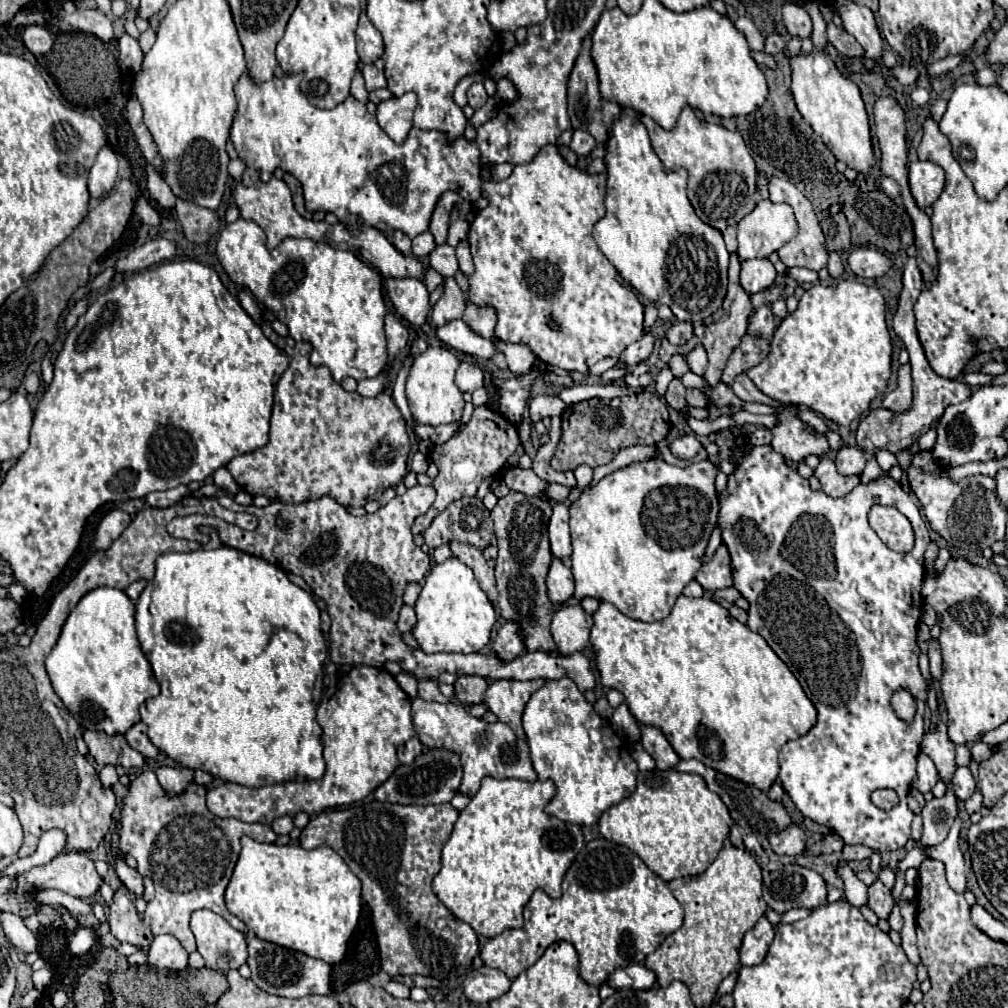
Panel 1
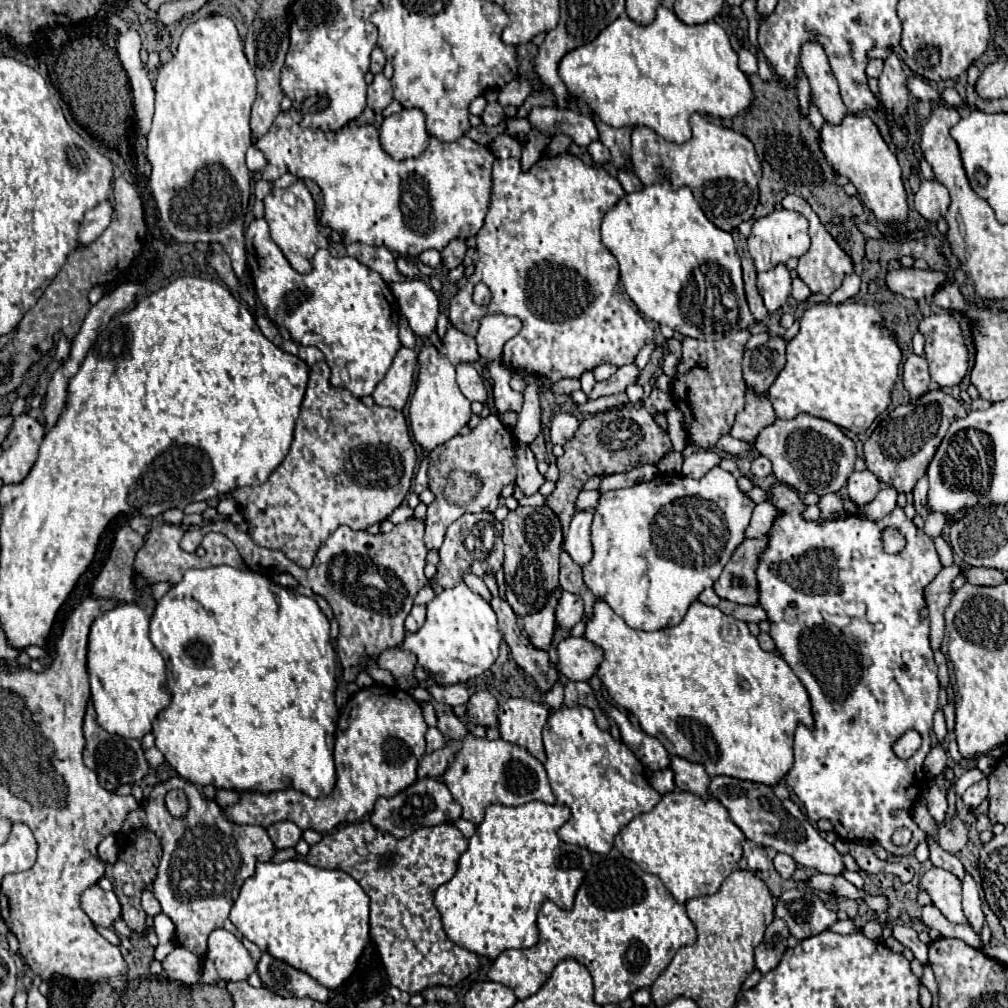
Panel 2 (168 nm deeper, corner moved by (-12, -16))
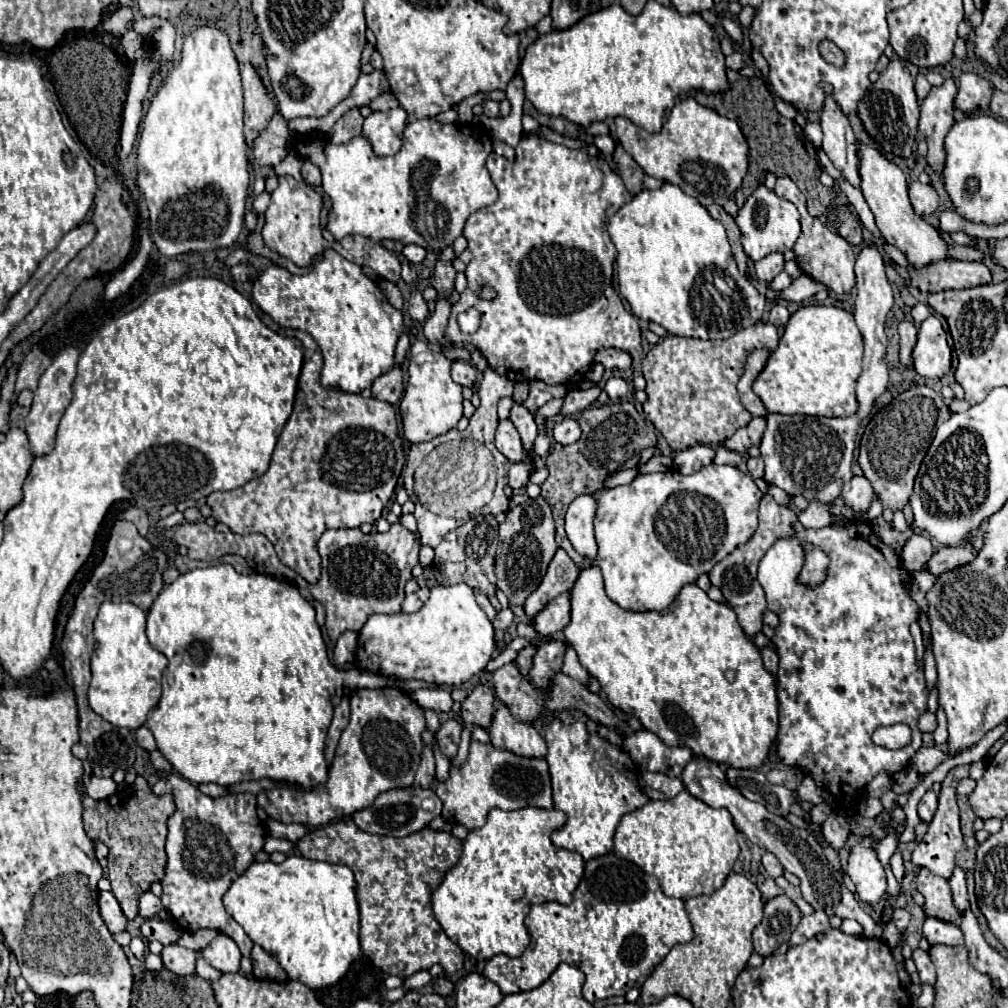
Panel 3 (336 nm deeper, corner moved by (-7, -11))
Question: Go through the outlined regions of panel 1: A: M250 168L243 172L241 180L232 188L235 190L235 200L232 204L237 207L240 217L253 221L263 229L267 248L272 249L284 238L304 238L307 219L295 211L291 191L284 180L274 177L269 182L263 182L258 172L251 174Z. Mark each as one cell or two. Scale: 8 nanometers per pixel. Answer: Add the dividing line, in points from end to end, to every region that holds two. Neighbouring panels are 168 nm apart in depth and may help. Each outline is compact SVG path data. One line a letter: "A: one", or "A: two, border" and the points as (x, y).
A: one

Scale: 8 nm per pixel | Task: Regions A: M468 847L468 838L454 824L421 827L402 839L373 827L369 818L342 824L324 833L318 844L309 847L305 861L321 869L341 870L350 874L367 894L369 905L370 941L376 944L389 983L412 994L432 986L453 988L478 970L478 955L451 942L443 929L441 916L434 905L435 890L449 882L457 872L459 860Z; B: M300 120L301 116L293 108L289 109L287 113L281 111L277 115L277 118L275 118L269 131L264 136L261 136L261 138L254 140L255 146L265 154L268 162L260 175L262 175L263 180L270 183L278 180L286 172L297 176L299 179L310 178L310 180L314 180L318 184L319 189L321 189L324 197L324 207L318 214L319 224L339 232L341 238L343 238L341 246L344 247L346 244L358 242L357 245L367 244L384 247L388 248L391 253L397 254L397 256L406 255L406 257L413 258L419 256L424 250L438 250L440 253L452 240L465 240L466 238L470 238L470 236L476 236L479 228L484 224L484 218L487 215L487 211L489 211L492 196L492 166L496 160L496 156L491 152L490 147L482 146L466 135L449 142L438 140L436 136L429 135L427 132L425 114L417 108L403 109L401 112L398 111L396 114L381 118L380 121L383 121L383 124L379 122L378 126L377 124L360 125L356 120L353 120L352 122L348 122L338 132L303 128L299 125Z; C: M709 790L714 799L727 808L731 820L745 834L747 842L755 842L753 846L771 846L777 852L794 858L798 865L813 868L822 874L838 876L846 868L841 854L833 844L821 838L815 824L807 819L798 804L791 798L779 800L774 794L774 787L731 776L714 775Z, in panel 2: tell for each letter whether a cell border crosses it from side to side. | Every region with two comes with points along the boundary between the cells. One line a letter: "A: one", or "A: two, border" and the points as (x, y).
A: one
B: two, border (378, 126), (380, 145), (397, 160), (419, 155), (424, 149), (429, 135)
C: one

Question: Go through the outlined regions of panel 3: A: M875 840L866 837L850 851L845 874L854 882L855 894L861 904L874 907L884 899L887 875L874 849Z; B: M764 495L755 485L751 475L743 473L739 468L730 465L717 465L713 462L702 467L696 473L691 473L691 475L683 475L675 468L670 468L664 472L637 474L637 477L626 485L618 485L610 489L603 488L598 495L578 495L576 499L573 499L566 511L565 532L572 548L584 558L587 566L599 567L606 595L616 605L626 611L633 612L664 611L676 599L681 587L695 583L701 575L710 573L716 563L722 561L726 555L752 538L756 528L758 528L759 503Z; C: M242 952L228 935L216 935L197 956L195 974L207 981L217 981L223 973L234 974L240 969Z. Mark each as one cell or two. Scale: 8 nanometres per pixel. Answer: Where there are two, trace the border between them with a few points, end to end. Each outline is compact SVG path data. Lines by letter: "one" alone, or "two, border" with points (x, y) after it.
A: one
B: two, border (596, 495), (596, 508), (592, 527), (597, 551), (593, 558), (589, 558), (586, 561)
C: two, border (198, 954), (210, 964), (222, 973)

